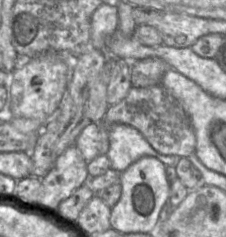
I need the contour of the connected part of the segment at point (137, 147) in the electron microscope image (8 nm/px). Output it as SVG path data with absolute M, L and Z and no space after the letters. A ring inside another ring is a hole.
M127 124L109 127L109 150L107 157L111 168L123 172L143 156L153 156L163 164L176 166L180 156L163 155L156 151L136 128Z

